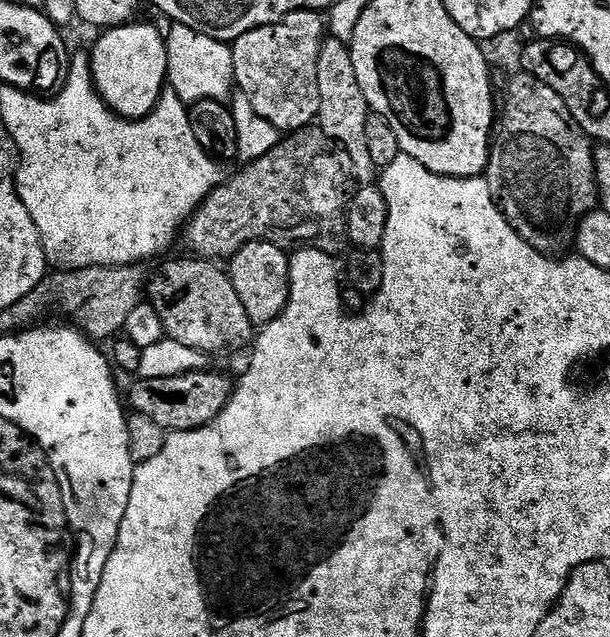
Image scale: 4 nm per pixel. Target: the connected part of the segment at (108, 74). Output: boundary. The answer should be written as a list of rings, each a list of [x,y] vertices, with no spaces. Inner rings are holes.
[[[132,21],[120,27],[109,27],[89,51],[91,61],[91,82],[99,96],[107,102],[115,114],[122,119],[144,119],[157,105],[167,83],[167,40],[164,32],[158,31],[151,23]]]

